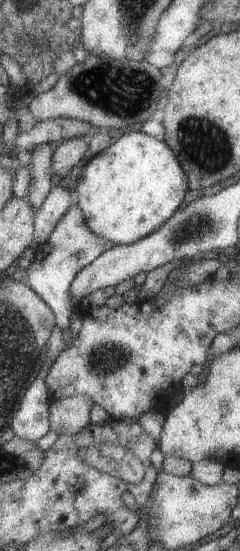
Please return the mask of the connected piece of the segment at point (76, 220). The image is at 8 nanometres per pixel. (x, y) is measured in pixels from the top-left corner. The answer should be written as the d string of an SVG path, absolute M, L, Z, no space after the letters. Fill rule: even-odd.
M72 203L49 234L45 256L35 256L26 268L25 285L49 306L54 315L55 325L61 331L69 327L72 297L68 291L73 278L110 247L107 240L91 233L84 224L80 209Z

